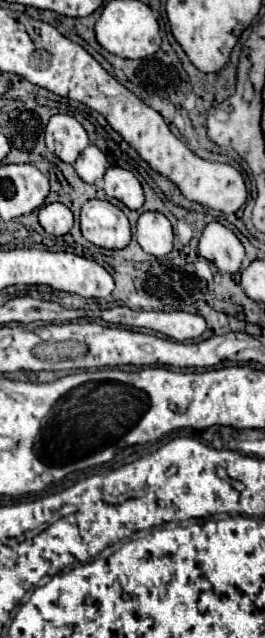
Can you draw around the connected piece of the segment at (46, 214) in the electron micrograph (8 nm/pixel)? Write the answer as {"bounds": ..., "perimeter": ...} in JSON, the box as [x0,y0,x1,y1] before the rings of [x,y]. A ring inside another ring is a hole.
{"bounds":[40,203,72,235],"perimeter":[[[50,203],[40,209],[40,225],[50,235],[66,235],[72,229],[72,211],[62,203]]]}

